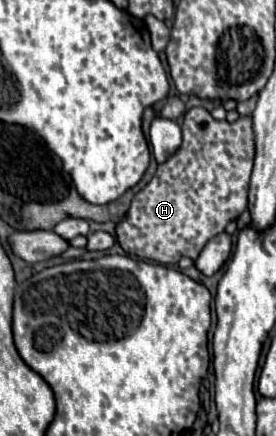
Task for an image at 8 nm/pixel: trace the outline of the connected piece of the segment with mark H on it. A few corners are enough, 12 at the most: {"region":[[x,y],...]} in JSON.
{"region":[[183,116],[181,146],[115,230],[195,260],[247,208],[251,116]]}

